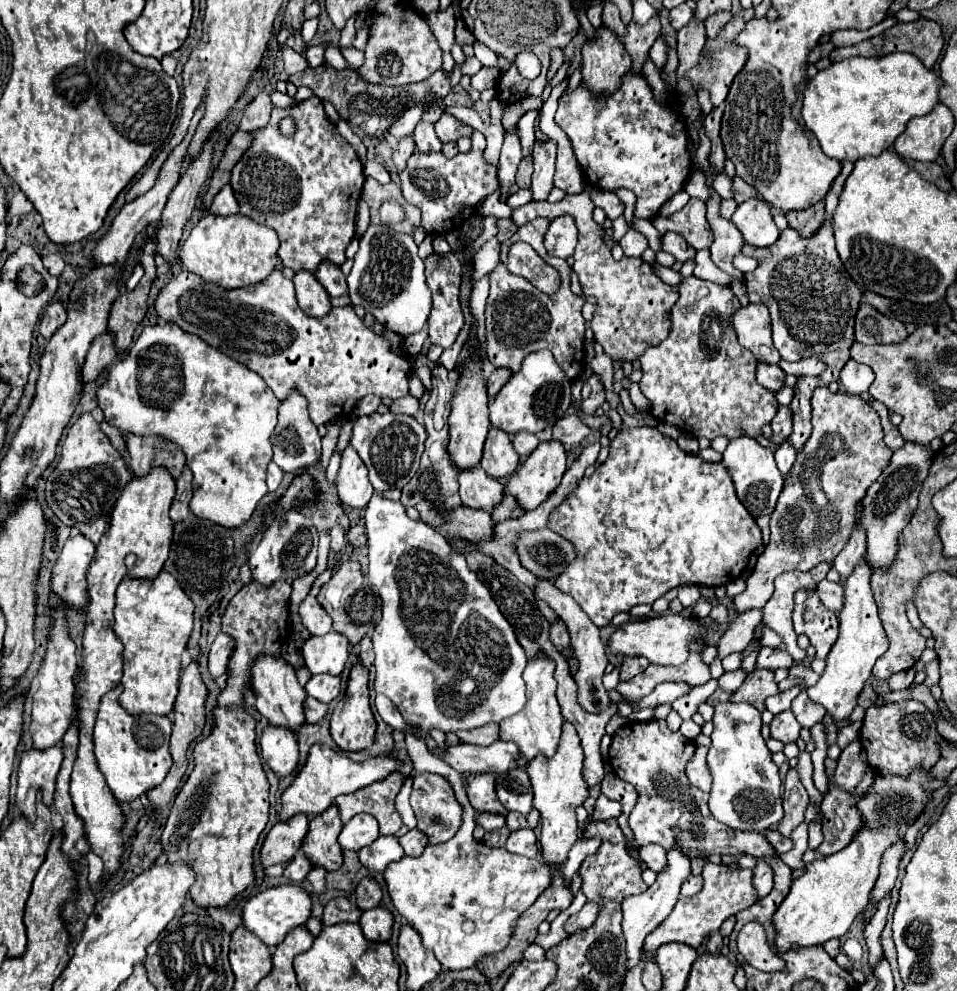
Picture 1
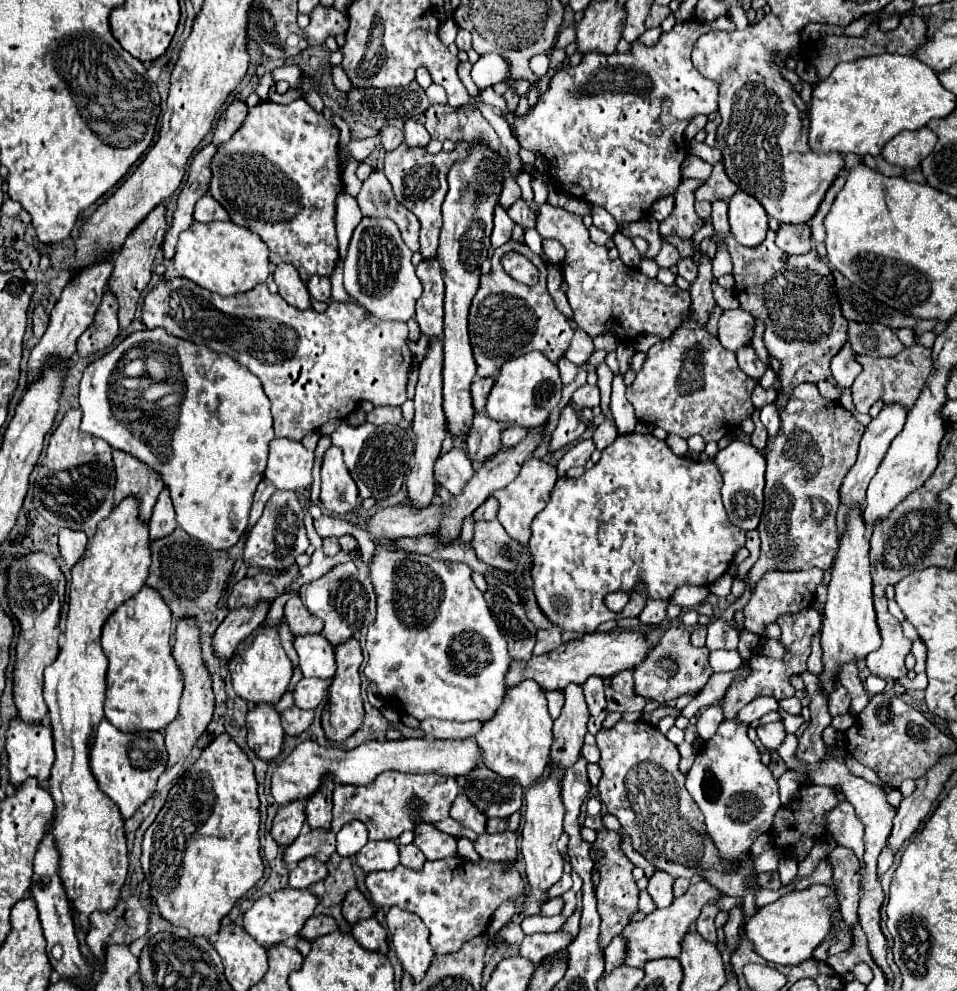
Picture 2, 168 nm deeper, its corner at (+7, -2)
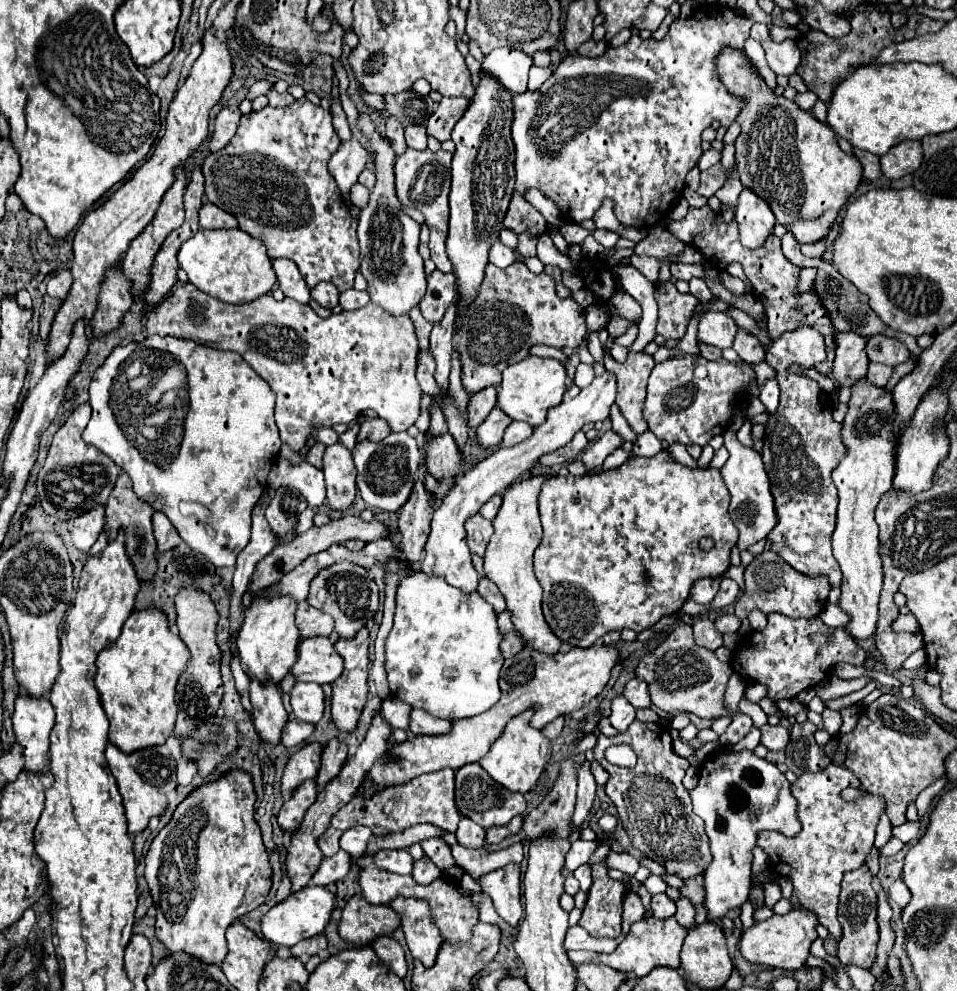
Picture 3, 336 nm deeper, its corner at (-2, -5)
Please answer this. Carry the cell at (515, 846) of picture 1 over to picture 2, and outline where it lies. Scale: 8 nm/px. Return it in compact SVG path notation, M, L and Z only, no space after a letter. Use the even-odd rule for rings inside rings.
M512 831L482 833L474 843L480 857L490 861L514 861L518 857L518 837Z

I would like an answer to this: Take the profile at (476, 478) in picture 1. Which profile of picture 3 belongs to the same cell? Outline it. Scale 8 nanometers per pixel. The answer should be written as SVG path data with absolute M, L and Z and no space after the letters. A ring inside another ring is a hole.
M439 434L429 436L423 448L425 464L431 476L461 476L465 470L463 454L457 452L457 446L453 444L453 436Z

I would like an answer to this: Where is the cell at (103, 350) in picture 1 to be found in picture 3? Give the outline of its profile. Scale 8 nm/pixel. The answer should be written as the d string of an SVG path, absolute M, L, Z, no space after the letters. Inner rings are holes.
M113 266L105 272L97 296L97 308L91 318L93 334L107 334L119 326L125 310L129 310L133 304L131 286L131 280L121 272L119 266Z

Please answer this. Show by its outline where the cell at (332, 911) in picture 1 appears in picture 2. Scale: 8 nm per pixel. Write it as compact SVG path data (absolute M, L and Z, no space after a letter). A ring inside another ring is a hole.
M320 913L320 915L314 915L314 917L310 917L306 921L304 929L300 931L300 937L306 937L308 941L312 941L312 939L316 939L320 935L328 935L328 933L332 933L336 929L338 929L336 919L330 917L330 915L322 915Z

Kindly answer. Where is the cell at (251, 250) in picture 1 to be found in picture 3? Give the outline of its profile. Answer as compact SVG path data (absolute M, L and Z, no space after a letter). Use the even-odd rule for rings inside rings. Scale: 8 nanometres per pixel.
M205 202L199 212L199 226L203 230L189 238L179 250L179 264L187 272L189 282L193 282L201 292L227 304L245 304L271 292L275 284L271 258L267 256L265 246L257 238L237 228L235 216L229 216L225 210Z

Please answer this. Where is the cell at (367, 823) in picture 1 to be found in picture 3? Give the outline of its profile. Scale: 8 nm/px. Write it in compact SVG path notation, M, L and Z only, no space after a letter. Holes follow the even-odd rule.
M353 826L341 836L341 848L349 852L353 858L359 858L367 850L367 840L373 836L371 828L365 826Z

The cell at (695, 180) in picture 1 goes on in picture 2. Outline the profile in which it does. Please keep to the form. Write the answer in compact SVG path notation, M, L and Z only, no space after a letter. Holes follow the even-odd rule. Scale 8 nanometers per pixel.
M720 161L720 163L714 165L712 177L696 189L696 199L698 201L704 199L704 201L710 201L710 203L722 201L722 199L728 201L736 191L738 191L738 187L728 179L728 175L724 173L724 165Z

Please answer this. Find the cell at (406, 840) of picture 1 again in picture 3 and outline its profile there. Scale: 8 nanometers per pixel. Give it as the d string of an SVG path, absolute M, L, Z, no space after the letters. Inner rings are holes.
M423 856L421 860L415 862L415 868L413 868L413 874L411 876L415 878L417 884L427 886L427 884L431 884L433 880L437 880L441 876L441 870L427 856Z

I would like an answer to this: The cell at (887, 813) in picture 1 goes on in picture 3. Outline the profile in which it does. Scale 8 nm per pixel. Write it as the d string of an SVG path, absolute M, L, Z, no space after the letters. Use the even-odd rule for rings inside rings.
M793 908L785 916L773 914L769 920L757 922L749 930L743 932L741 942L739 942L741 956L751 964L761 964L767 968L799 970L805 966L811 942L817 938L815 926L817 926L817 918L809 910L795 910Z

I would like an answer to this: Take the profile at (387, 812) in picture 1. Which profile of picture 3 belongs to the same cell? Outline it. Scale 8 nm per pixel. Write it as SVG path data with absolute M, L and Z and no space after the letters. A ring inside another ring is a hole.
M449 768L421 774L419 778L413 778L407 784L391 786L369 800L355 796L349 804L345 804L331 820L333 828L349 830L353 826L367 826L373 830L375 836L385 836L393 832L401 832L403 828L415 826L415 824L433 824L445 832L455 832L459 824L459 812L455 806L455 772Z

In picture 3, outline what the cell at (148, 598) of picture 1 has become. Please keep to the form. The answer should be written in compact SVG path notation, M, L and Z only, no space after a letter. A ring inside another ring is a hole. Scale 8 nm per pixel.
M159 610L133 612L117 642L99 652L95 688L109 718L109 742L121 752L131 754L149 746L161 746L169 738L175 716L175 684L185 670L189 652L177 634L171 634L167 618Z

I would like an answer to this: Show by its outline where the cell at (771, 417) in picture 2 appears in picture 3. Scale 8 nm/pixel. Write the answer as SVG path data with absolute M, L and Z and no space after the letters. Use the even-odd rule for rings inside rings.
M773 378L765 380L759 386L759 400L767 406L767 412L775 412L777 410L777 396L779 396L779 386L777 386L777 382Z

